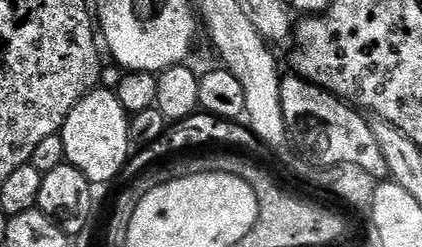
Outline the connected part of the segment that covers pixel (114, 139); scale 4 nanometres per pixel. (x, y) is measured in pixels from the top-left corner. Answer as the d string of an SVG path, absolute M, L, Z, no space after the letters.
M98 86L84 96L67 114L65 125L61 127L63 150L68 163L76 166L88 178L90 184L100 186L109 184L125 168L129 160L130 113L123 110L116 91L109 92L104 86Z

